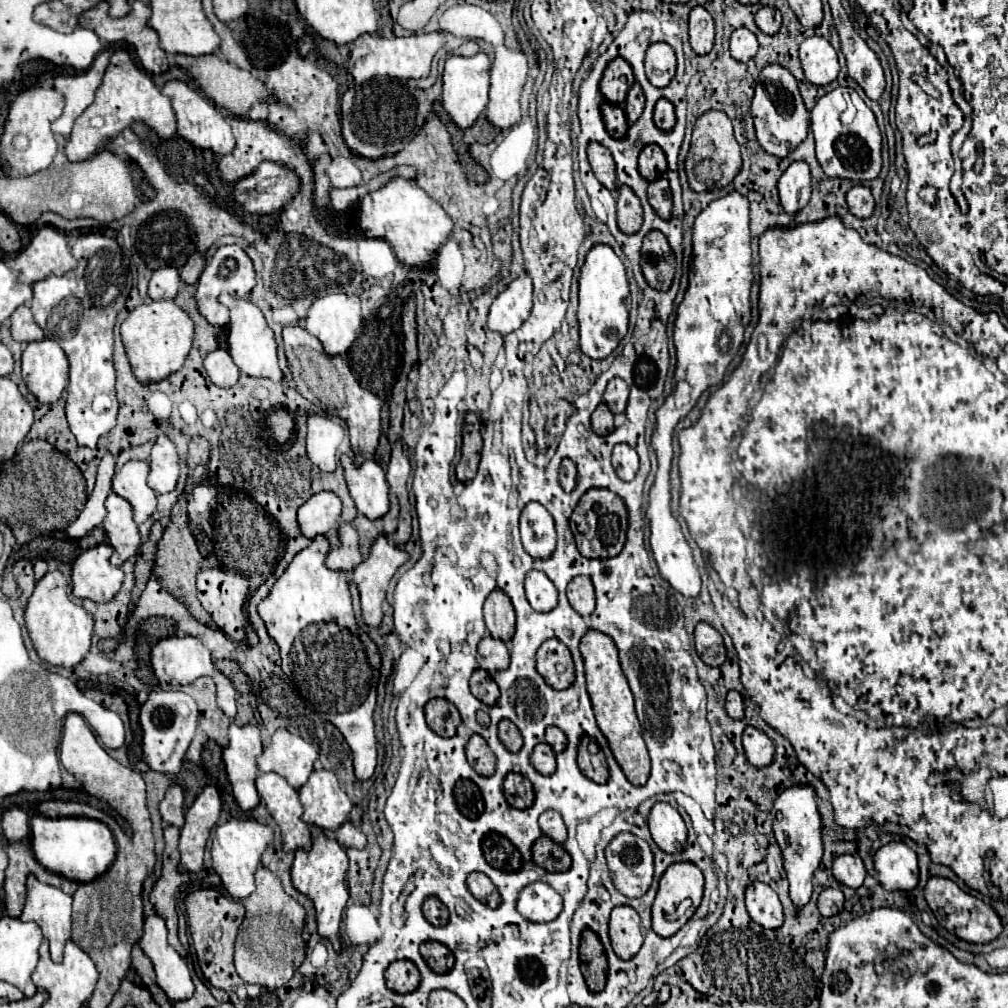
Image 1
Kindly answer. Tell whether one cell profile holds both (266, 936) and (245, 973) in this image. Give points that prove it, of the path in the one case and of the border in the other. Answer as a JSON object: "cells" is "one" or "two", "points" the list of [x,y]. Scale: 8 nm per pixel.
{"cells":"one","points":[[257,955]]}

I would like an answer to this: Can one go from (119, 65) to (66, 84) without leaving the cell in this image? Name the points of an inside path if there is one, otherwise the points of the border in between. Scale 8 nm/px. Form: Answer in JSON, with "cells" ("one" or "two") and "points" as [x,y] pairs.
{"cells":"two","points":[[65,139],[69,138],[77,117],[93,103],[95,93],[99,85],[101,85],[105,71],[109,66],[111,53]]}

